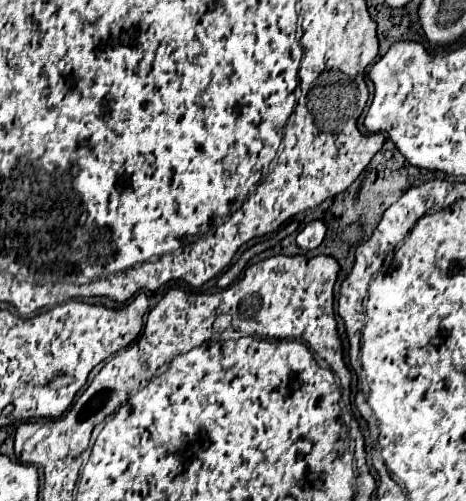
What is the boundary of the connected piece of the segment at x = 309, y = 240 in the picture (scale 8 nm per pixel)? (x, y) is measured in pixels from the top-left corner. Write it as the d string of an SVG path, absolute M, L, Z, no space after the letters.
M313 220L313 222L309 222L309 224L297 234L297 244L299 244L303 250L313 250L313 248L317 248L317 246L323 242L325 232L327 232L327 226L325 226L321 220Z

